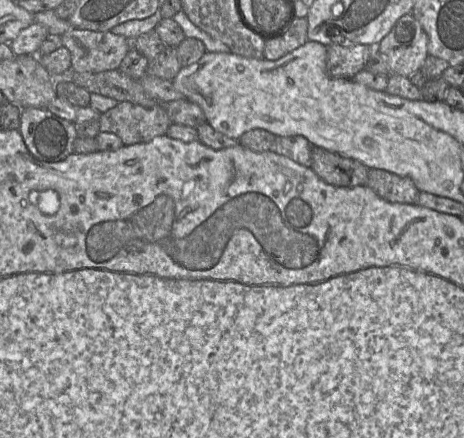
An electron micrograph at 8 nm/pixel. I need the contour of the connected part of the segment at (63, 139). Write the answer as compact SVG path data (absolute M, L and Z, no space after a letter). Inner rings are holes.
M22 109L19 131L29 152L39 160L57 162L74 153L75 124L47 109Z

